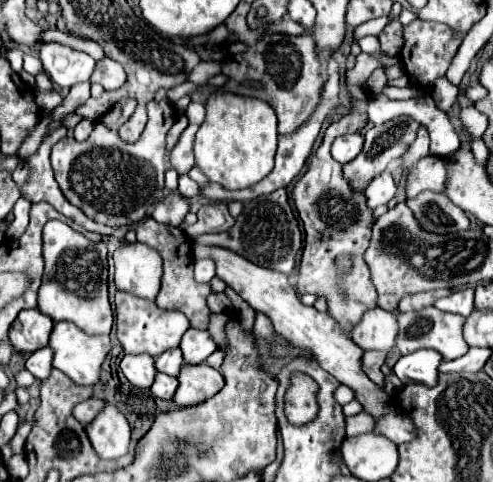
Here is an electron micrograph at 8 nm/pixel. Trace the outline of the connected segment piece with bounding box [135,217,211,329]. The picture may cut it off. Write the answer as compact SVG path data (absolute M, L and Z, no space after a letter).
M151 217L143 219L135 227L135 231L137 231L139 243L145 243L145 245L157 249L159 255L163 257L163 283L161 283L161 291L159 291L155 303L161 309L181 311L191 321L191 327L207 329L209 307L205 301L207 301L207 295L211 293L211 287L197 283L193 277L193 241L185 235L185 231L179 231L177 227L171 227L171 225L157 223Z

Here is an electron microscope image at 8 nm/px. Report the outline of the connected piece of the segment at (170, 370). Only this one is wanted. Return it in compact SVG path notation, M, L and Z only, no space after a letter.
M169 349L169 351L161 353L161 355L155 359L155 367L157 367L157 371L167 373L167 375L171 375L171 377L177 377L177 375L179 375L181 365L183 365L181 349Z

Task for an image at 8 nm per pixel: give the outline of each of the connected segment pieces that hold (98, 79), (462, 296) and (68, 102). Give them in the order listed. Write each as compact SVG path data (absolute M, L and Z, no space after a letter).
M105 57L97 63L95 73L91 75L91 83L99 83L103 85L107 91L111 89L119 89L125 83L125 71L121 67L121 63Z
M465 287L461 291L455 291L451 293L449 297L443 297L443 299L437 299L435 301L435 307L441 309L441 311L449 311L449 313L459 313L463 317L467 317L475 305L473 305L473 287Z
M85 81L85 83L81 83L81 85L73 85L73 89L71 89L69 95L65 97L63 105L57 107L57 109L53 109L53 113L51 113L51 115L53 115L53 123L51 123L49 131L57 129L57 127L61 125L63 115L73 113L73 111L75 111L79 105L83 105L89 97L91 97L91 83L89 83L89 81Z

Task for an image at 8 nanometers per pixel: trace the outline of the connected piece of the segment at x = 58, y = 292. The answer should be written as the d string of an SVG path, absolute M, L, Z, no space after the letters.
M49 221L43 229L45 275L39 287L37 309L57 321L71 321L89 335L107 335L113 313L107 295L107 245L93 243L63 221Z

